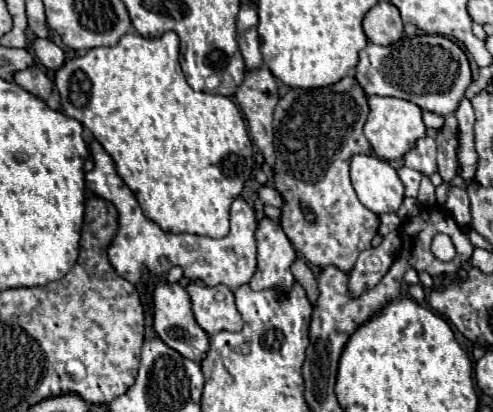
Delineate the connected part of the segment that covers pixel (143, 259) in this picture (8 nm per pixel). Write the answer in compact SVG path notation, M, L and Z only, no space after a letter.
M97 141L91 143L91 155L95 161L95 169L89 175L85 175L85 183L95 195L99 195L105 201L111 201L119 213L119 219L117 219L119 227L117 227L113 241L107 247L107 255L109 255L113 269L123 279L137 285L141 281L143 269L149 269L149 273L153 273L155 277L163 277L171 267L179 265L183 269L183 277L187 281L203 281L209 287L221 283L235 291L239 285L249 283L249 279L257 271L257 261L255 261L257 219L255 219L255 211L245 203L243 197L237 197L231 203L231 209L229 209L231 231L223 239L165 233L159 225L151 223L151 219L147 219L143 215L143 211L135 199L135 193L117 175L111 155Z

